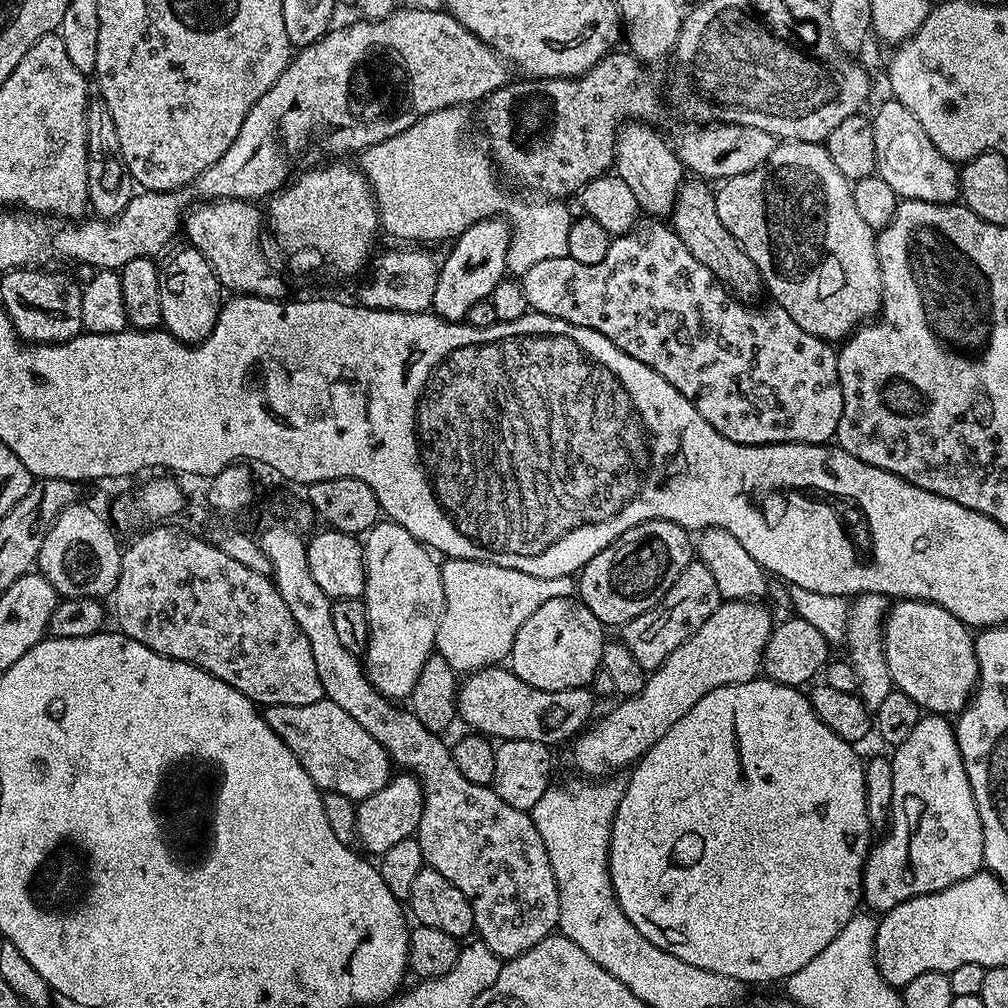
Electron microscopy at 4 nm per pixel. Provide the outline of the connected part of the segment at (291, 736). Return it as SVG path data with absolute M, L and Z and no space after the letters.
M326 698L310 706L269 704L262 715L270 730L282 738L290 754L298 758L302 770L306 770L317 788L324 792L346 794L346 798L359 802L382 790L394 775L393 761L378 738L362 730L362 726L358 726L342 706Z

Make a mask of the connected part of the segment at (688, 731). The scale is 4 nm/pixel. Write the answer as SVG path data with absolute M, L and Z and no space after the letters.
M757 678L750 682L718 686L714 690L710 690L710 694L698 698L698 702L694 702L694 707L690 709L690 714L678 718L678 722L674 722L674 726L670 726L670 730L666 730L666 734L662 738L658 738L658 742L654 742L654 746L648 753L636 761L631 769L632 777L630 775L627 777L622 802L614 814L612 823L610 846L608 847L608 873L612 879L612 889L616 895L618 906L622 908L622 914L626 914L626 918L630 918L630 922L634 924L634 930L638 930L638 934L642 934L642 938L654 942L654 946L674 954L674 958L682 958L682 962L690 962L690 966L698 966L702 970L710 970L714 974L726 974L745 986L768 984L771 980L783 982L788 979L790 974L802 970L802 966L806 966L806 962L810 962L810 958L822 954L822 950L826 950L826 946L830 946L830 942L834 942L834 938L838 938L842 926L846 926L846 922L850 922L850 918L857 915L859 908L856 907L861 907L864 895L864 863L868 861L868 854L874 843L874 835L872 836L874 825L868 820L866 810L865 761L862 756L860 760L859 754L852 749L855 747L849 741L838 738L838 734L834 734L834 730L830 730L830 726L826 726L826 722L822 722L818 718L818 714L812 708L811 699L805 693L803 696L802 693L800 688L779 684L770 678Z

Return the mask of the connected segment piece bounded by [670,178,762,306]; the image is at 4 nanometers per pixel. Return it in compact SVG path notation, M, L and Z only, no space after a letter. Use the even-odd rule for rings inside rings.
M688 178L680 185L680 192L676 195L676 205L672 208L670 227L673 232L682 238L686 250L706 266L716 279L728 289L731 295L735 296L741 304L756 306L762 296L762 281L758 266L754 266L744 248L722 226L722 218L718 218L718 206L716 205L716 194L713 185L704 178Z

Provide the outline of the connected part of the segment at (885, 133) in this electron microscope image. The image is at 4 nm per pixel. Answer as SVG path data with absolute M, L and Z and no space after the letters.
M894 98L877 110L871 117L874 130L874 150L876 151L876 172L894 190L900 200L917 200L935 204L957 203L960 195L960 174L957 165L947 160L930 142L922 122Z

